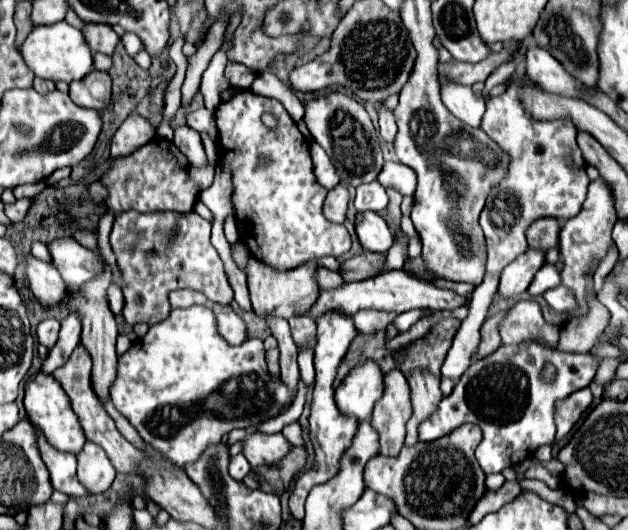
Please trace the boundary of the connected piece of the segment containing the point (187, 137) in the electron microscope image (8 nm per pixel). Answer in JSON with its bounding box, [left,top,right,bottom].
[173,126,207,168]

